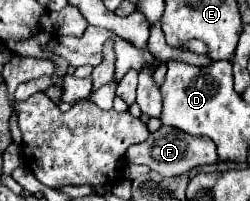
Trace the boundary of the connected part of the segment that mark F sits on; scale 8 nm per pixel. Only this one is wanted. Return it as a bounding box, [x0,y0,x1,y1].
[126,125,218,177]

